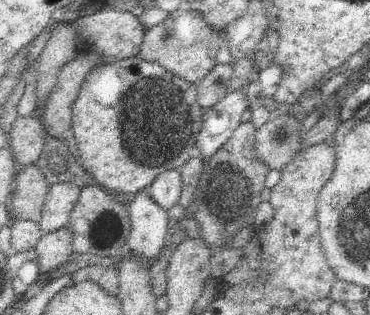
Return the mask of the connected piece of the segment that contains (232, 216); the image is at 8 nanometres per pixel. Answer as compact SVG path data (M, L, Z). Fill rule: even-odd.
M251 120L241 123L215 156L203 165L194 200L197 203L196 219L200 223L200 233L211 251L225 249L239 230L253 225L254 214L262 203L260 194L270 169L255 157L255 139L256 129ZM213 195L225 197L212 197Z

